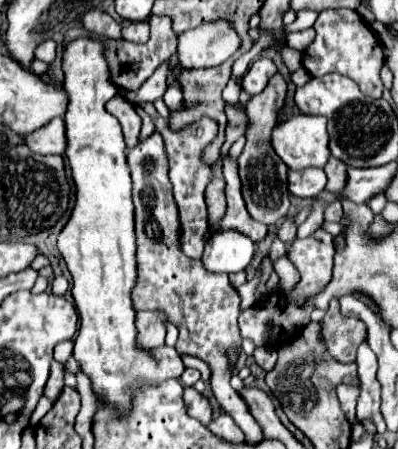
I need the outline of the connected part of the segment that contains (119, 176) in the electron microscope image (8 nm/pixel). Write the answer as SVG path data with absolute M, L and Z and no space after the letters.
M78 36L76 40L68 42L64 48L62 48L62 72L64 72L64 92L68 94L68 108L66 108L66 114L64 114L64 122L66 122L66 158L68 158L68 164L70 164L70 170L72 170L72 180L76 184L76 204L74 204L74 210L70 214L70 220L66 222L66 226L62 228L62 232L58 234L58 250L72 274L72 296L74 296L74 302L76 302L76 310L80 314L80 330L78 330L78 336L74 340L74 358L80 362L80 370L84 374L88 374L88 378L92 380L92 390L98 398L106 400L106 402L112 402L116 404L118 412L124 414L130 410L130 396L132 390L130 384L132 380L148 380L150 384L152 382L162 382L162 380L168 380L168 378L180 378L182 372L184 372L184 364L182 364L182 358L178 356L176 348L168 348L168 346L160 346L152 352L144 352L142 348L136 346L136 326L134 326L134 318L136 318L136 310L132 306L132 300L130 300L130 290L132 290L132 284L136 280L136 244L134 244L134 206L132 206L132 196L130 196L130 170L128 170L128 162L126 162L126 142L122 138L122 130L120 130L120 124L118 120L106 112L104 104L116 96L118 88L112 84L110 80L110 68L108 68L108 60L106 60L106 50L104 50L104 42L100 40L94 40L92 36Z

